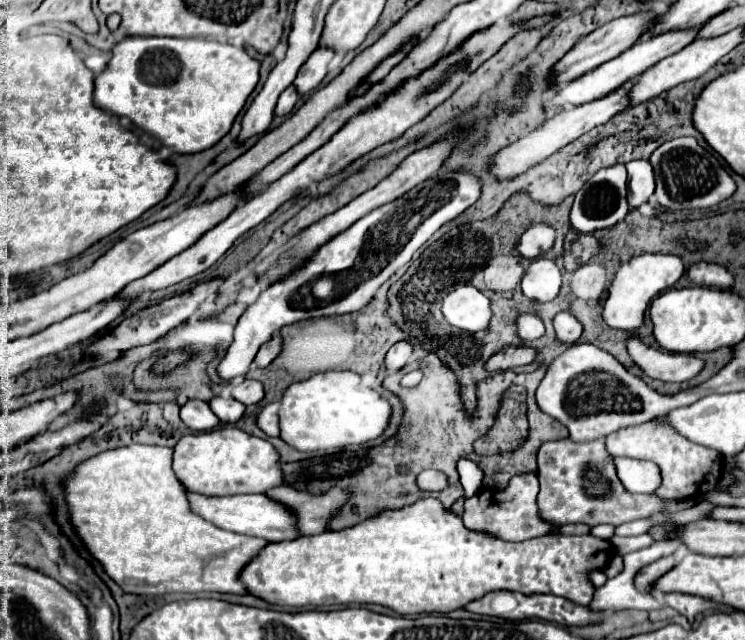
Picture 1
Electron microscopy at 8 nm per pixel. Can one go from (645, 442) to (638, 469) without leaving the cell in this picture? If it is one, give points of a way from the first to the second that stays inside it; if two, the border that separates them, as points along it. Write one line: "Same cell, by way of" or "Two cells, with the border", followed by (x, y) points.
Two cells, with the border (613, 457), (625, 456), (631, 459), (655, 463), (659, 467), (659, 471), (661, 471), (661, 485), (655, 489), (654, 494)

